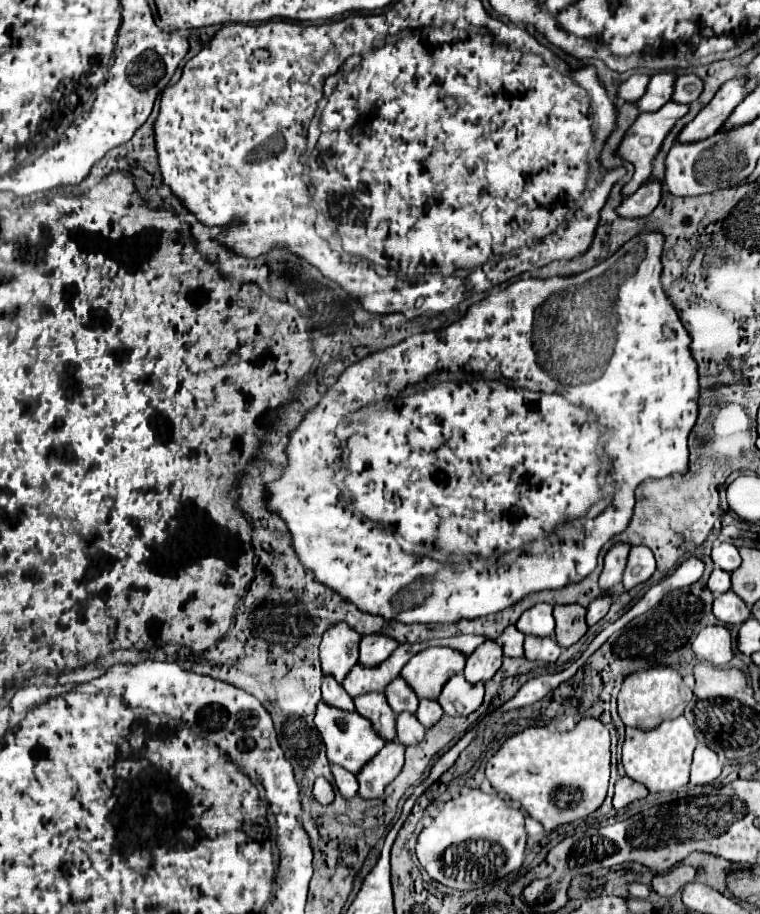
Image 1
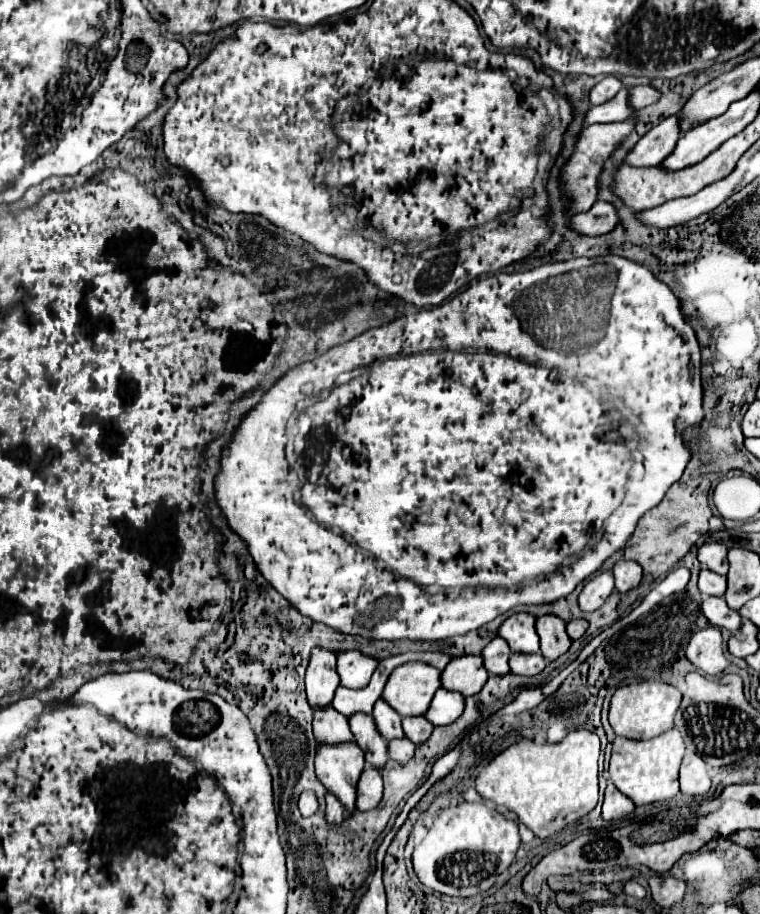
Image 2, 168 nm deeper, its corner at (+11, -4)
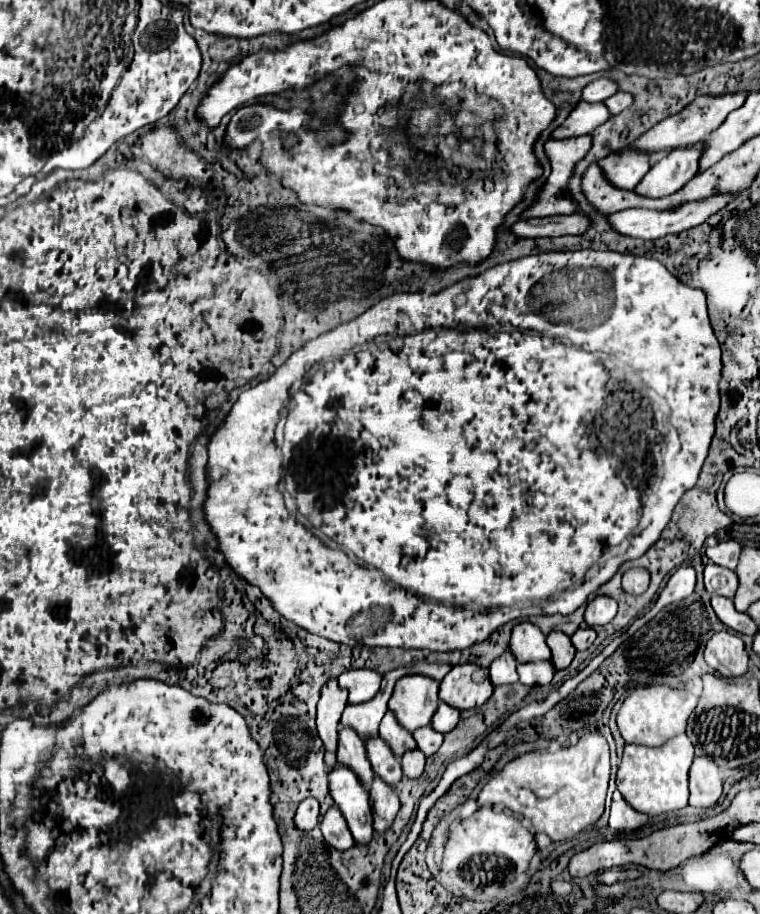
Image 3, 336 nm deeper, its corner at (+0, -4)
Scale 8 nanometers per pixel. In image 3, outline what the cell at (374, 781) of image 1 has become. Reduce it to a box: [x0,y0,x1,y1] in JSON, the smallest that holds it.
[370,777,400,833]

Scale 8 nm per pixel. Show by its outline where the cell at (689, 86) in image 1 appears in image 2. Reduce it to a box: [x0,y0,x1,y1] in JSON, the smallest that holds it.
[629,85,659,109]

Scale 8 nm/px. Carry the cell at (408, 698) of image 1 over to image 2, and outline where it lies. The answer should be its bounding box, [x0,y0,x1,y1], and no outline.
[373,699,403,741]

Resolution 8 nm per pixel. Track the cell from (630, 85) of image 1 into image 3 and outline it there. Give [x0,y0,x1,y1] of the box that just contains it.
[582,77,618,103]

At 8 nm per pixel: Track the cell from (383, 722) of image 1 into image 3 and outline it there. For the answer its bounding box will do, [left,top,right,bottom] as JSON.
[366,737,402,785]

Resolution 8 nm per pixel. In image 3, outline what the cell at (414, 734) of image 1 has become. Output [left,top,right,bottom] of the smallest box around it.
[400,749,426,777]

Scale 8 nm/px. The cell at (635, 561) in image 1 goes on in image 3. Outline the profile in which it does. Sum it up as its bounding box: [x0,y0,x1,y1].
[622,567,650,595]

